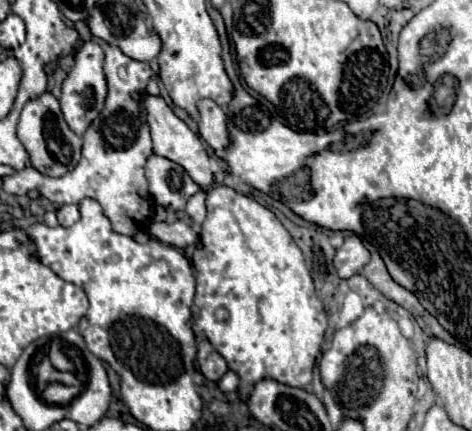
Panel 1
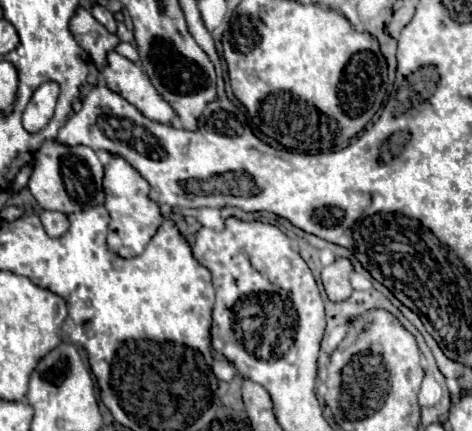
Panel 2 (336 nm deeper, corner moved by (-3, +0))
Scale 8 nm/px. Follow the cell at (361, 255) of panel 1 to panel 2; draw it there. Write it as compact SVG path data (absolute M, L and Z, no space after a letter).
M338 258L326 268L322 268L324 290L332 302L342 302L352 294L352 286L350 286L352 270L354 268L348 258Z

